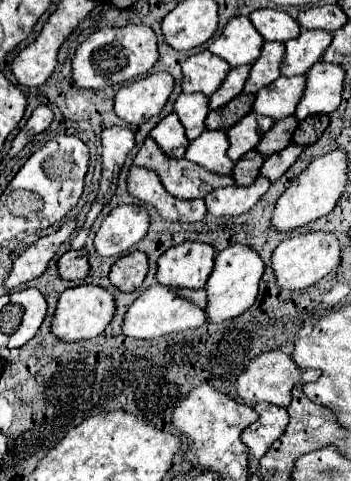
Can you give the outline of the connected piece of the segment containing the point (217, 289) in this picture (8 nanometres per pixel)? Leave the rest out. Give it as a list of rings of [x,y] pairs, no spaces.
[[[227,246],[227,250],[221,250],[215,258],[215,268],[213,274],[207,280],[207,318],[209,322],[223,322],[229,318],[239,316],[245,312],[257,298],[259,282],[265,272],[265,264],[251,246]]]

